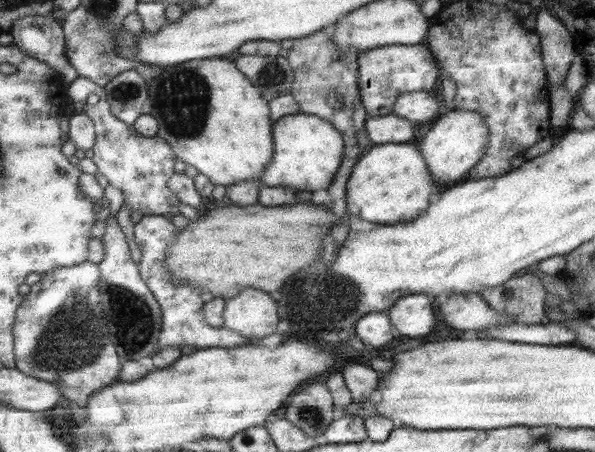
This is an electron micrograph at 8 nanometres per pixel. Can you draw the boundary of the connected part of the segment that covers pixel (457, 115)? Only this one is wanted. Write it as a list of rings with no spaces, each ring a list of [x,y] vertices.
[[[458,109],[448,110],[432,123],[432,129],[428,129],[418,147],[436,185],[446,185],[467,178],[468,171],[480,161],[488,148],[489,132],[485,125],[484,119],[476,111]]]

